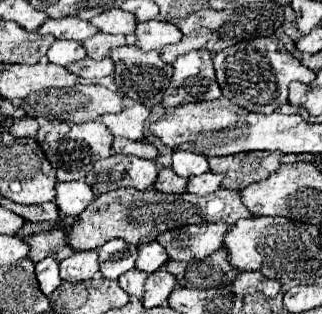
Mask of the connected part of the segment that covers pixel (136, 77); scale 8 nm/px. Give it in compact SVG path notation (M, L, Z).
M125 45L125 47L115 47L113 51L109 51L109 57L115 63L115 83L119 87L119 93L127 99L133 99L135 103L143 103L147 107L157 105L163 101L163 93L169 87L171 75L173 75L173 67L161 61L161 55L157 51L141 51L135 45Z

